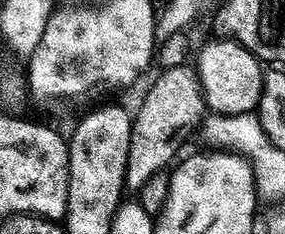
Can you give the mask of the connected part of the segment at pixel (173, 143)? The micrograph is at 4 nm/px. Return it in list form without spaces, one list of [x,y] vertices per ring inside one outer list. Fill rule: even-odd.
[[[193,66],[183,68],[167,68],[160,73],[162,76],[149,88],[141,109],[135,112],[133,121],[133,137],[131,138],[131,154],[129,165],[125,175],[125,187],[130,193],[140,193],[143,186],[159,172],[164,172],[170,166],[169,163],[181,152],[181,147],[192,138],[192,128],[200,129],[207,116],[207,105],[205,102],[205,90],[201,85],[198,69]]]

